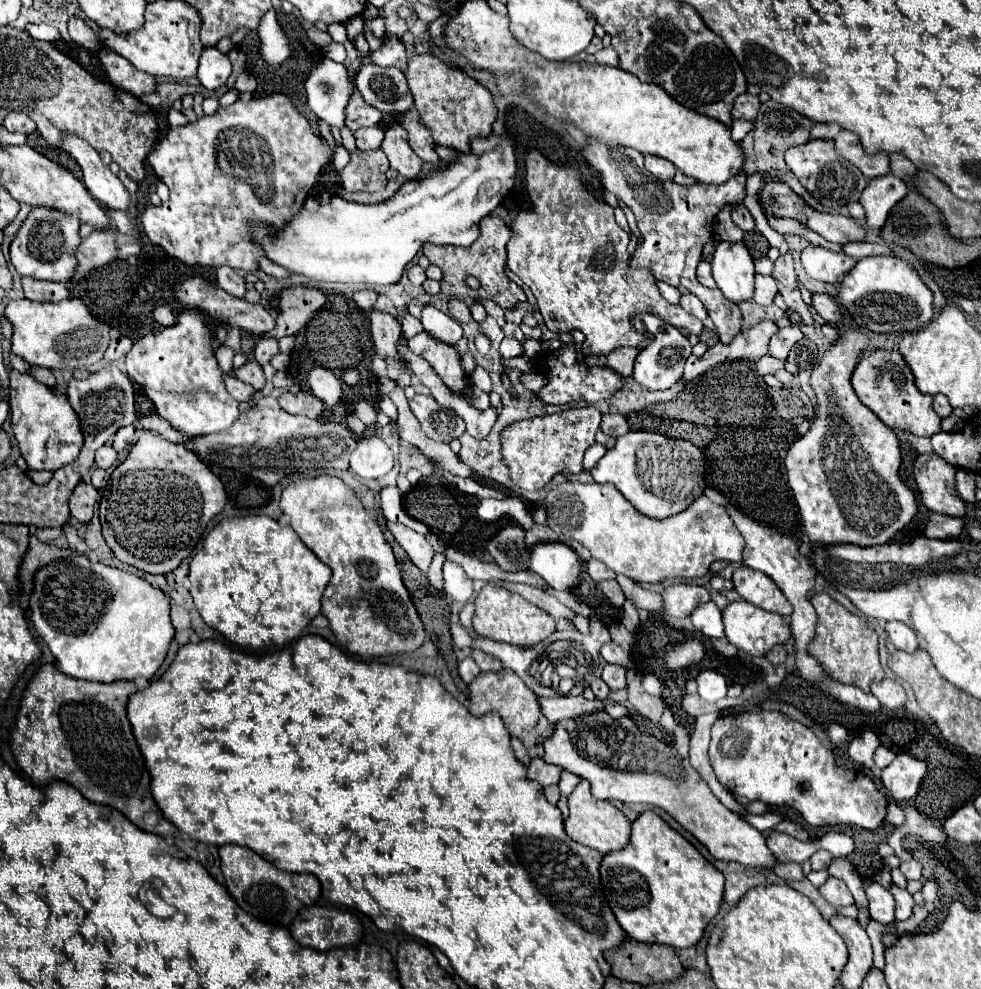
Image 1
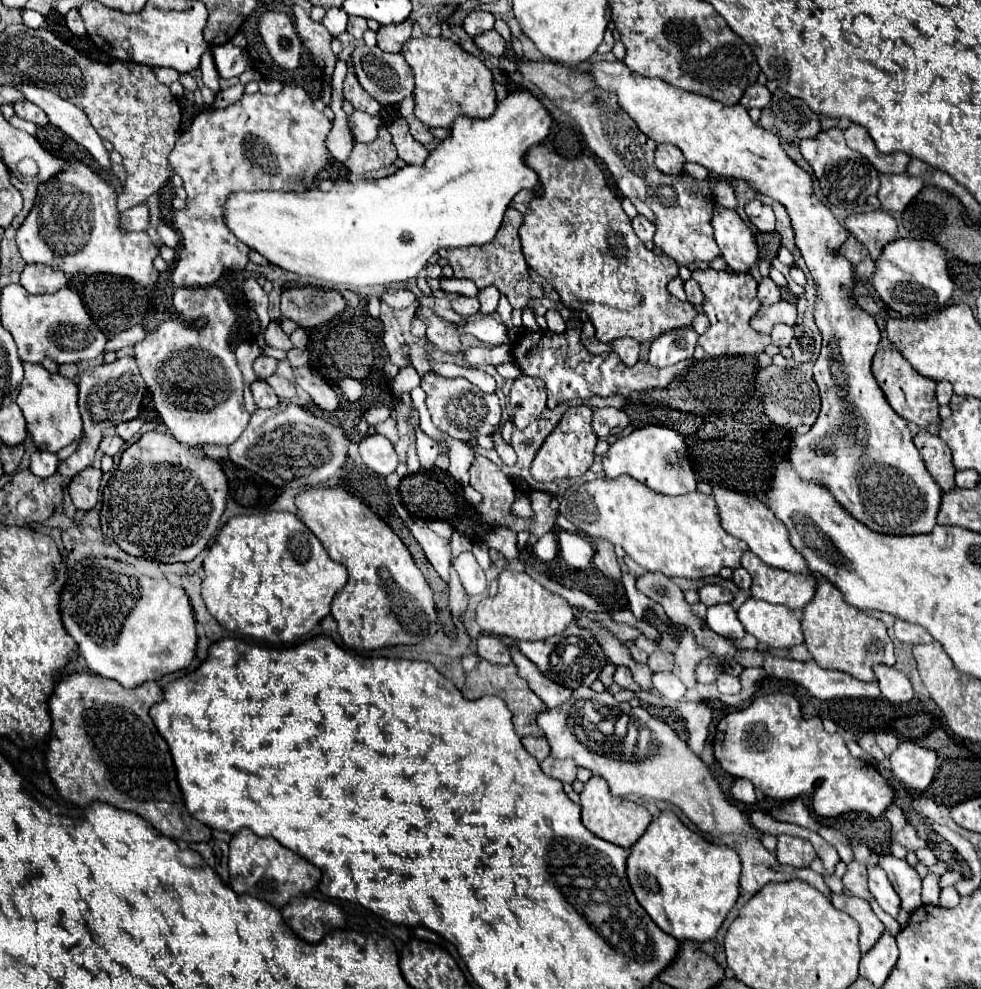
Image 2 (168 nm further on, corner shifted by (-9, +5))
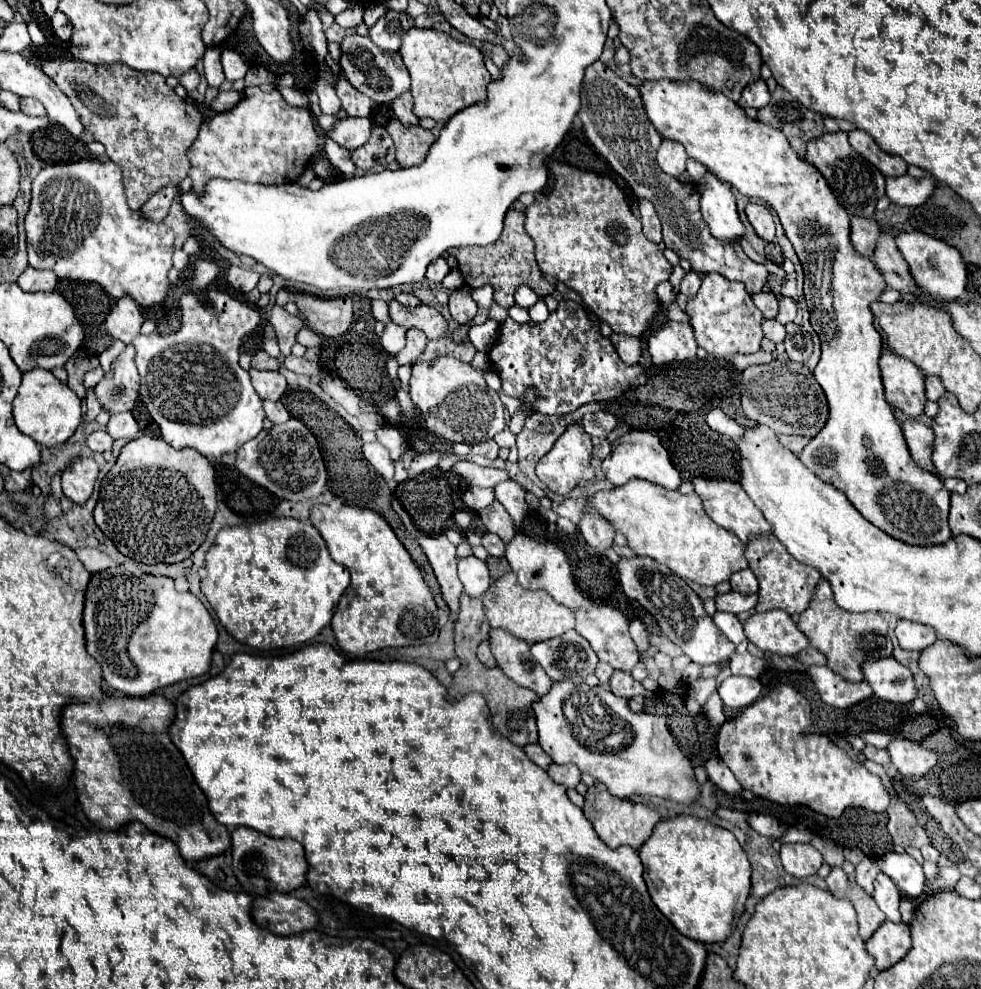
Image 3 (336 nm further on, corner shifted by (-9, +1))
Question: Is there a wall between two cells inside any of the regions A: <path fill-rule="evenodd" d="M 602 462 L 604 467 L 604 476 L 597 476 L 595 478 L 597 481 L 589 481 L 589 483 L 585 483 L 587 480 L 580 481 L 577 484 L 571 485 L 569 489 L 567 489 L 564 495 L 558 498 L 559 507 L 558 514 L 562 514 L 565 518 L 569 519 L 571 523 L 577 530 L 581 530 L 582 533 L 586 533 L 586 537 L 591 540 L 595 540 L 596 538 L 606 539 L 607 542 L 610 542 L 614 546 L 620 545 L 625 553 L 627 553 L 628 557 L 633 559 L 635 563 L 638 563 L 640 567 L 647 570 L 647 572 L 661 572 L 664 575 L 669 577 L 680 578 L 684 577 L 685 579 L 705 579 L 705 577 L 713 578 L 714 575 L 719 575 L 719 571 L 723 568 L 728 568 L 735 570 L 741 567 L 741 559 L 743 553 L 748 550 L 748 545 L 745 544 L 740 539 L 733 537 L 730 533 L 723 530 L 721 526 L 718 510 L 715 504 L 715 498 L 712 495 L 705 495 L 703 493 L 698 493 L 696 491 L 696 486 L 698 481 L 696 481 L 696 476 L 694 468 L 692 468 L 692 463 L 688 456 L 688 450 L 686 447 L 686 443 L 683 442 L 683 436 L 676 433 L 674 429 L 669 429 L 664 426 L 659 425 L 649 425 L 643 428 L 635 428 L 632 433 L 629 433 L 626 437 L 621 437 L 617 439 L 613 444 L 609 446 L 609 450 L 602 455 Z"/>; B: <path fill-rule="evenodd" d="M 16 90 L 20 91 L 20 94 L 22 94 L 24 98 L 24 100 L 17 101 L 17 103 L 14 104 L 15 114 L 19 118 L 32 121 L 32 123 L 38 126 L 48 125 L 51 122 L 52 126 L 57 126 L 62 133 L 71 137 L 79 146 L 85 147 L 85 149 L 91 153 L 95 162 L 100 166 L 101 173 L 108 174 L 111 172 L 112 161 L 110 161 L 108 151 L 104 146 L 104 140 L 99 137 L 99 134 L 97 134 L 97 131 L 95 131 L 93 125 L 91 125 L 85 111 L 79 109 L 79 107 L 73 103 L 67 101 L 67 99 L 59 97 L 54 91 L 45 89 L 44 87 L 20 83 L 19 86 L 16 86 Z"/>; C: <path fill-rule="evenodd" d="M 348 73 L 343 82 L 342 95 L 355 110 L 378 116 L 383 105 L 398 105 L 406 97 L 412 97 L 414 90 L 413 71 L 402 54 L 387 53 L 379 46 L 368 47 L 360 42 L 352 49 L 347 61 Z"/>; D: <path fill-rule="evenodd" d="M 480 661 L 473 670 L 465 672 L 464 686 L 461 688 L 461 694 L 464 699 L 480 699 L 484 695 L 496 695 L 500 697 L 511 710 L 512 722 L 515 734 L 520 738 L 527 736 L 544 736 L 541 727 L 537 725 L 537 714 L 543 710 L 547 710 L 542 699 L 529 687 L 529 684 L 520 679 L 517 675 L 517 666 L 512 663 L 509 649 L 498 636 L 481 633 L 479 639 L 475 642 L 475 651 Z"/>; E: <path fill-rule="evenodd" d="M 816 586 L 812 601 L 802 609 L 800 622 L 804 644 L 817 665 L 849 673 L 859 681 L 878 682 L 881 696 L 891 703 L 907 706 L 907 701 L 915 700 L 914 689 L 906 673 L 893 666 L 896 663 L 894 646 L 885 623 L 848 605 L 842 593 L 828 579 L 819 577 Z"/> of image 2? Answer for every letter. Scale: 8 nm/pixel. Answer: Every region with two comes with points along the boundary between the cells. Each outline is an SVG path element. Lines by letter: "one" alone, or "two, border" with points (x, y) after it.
A: two, border (603, 476), (613, 477), (616, 474), (626, 473), (658, 493), (676, 495), (695, 491)
B: two, border (24, 100), (29, 100), (37, 105), (46, 114), (49, 122)
C: two, border (350, 59), (358, 82), (382, 105)
D: two, border (480, 658), (482, 657), (491, 663), (497, 664), (511, 663)
E: two, border (892, 666), (877, 664), (872, 669), (876, 681)

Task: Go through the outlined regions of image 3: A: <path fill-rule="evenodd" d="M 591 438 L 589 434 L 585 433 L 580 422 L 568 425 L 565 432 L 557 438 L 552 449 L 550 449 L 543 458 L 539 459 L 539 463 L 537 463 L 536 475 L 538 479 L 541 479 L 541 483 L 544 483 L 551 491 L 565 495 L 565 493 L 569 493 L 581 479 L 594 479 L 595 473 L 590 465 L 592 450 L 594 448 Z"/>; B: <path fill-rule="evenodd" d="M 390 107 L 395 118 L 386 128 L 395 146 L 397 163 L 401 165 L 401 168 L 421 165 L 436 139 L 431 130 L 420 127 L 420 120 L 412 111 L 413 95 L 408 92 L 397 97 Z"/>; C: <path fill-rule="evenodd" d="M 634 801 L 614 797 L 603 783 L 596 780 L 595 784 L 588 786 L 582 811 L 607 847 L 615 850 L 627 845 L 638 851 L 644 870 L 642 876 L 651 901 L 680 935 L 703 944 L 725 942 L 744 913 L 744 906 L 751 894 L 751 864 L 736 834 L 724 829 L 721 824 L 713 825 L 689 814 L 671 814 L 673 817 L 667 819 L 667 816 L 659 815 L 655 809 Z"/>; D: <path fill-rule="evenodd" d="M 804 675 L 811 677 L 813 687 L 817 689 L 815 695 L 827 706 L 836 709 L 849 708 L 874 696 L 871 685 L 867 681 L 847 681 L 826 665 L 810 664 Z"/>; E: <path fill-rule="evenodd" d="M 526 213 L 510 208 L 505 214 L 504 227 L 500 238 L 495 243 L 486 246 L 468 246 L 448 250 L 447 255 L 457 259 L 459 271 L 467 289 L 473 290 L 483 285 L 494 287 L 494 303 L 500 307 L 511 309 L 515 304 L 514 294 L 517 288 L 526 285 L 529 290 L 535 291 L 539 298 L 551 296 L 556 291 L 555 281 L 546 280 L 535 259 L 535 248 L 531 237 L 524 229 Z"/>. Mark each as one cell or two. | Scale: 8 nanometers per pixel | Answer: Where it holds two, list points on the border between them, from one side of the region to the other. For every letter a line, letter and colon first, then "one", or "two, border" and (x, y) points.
A: one
B: two, border (395, 117), (403, 125), (419, 126)
C: two, border (663, 815), (654, 825), (651, 833), (638, 850)
D: one
E: one

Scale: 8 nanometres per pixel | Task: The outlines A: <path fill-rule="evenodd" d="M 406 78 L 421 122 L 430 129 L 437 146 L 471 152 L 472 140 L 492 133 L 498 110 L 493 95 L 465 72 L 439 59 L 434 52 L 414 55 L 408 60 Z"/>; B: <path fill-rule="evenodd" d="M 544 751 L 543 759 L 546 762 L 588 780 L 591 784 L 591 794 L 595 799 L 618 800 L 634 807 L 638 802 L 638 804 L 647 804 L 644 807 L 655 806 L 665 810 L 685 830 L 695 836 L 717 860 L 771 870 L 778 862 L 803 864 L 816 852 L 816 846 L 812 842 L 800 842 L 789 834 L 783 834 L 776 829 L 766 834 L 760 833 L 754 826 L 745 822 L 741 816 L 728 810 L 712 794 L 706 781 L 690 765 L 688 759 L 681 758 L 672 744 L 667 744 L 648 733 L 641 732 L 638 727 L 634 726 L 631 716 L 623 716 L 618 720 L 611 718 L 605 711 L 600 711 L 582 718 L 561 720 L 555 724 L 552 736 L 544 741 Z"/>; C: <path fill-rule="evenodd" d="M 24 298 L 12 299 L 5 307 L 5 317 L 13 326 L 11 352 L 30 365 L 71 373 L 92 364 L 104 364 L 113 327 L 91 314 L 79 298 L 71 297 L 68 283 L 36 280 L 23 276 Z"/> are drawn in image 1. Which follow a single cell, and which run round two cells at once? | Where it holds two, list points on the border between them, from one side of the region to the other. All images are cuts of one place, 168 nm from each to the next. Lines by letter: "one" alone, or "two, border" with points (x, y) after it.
A: one
B: two, border (765, 834), (764, 839), (767, 847), (779, 861)
C: two, border (24, 297), (39, 302), (71, 298)

